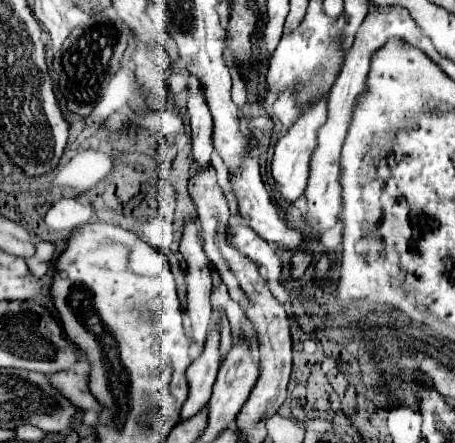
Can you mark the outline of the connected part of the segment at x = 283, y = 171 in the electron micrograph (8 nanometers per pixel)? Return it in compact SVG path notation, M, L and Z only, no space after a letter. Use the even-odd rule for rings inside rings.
M324 97L322 101L312 105L308 111L304 111L294 121L292 129L274 147L274 157L272 157L270 171L272 171L272 177L276 181L276 187L282 195L282 199L288 205L294 205L296 199L304 193L304 185L306 185L306 179L308 179L308 161L310 161L310 155L312 155L312 149L316 147L316 133L318 133L320 125L324 123L324 117L326 117L326 99L328 97Z

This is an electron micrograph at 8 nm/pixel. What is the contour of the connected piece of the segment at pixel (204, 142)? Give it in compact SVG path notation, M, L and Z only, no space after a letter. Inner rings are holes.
M202 91L196 97L188 99L188 115L192 127L192 145L194 145L194 161L198 165L210 165L212 149L212 117L208 113L208 105L204 105Z

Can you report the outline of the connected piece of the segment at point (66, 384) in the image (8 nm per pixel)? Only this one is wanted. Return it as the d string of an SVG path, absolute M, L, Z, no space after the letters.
M62 371L62 373L48 375L48 381L58 393L62 393L78 409L96 409L96 411L100 411L98 401L92 397L92 393L88 389L86 375L80 375L76 371Z

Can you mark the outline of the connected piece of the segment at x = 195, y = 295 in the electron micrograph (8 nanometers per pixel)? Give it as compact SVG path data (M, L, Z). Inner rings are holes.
M190 215L184 217L180 253L186 261L186 297L188 297L188 317L192 321L192 337L200 345L204 345L208 323L212 317L210 305L212 265L200 245L198 225Z

